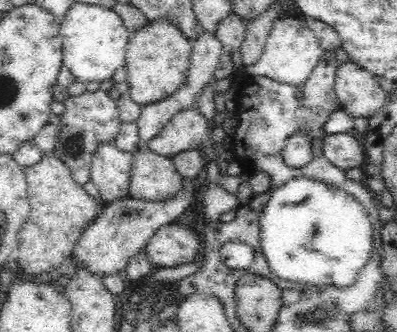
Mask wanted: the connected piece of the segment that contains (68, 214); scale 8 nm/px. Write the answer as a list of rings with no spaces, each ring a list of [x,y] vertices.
[[[43,155],[40,162],[32,164],[32,166],[23,167],[23,171],[27,182],[27,197],[31,206],[30,214],[26,222],[18,233],[18,265],[22,268],[21,272],[28,272],[34,276],[42,276],[48,271],[58,267],[66,258],[71,258],[74,247],[82,233],[90,226],[90,223],[99,215],[103,206],[103,202],[98,202],[89,196],[84,190],[82,184],[78,184],[73,179],[69,166],[65,162],[53,155]]]

